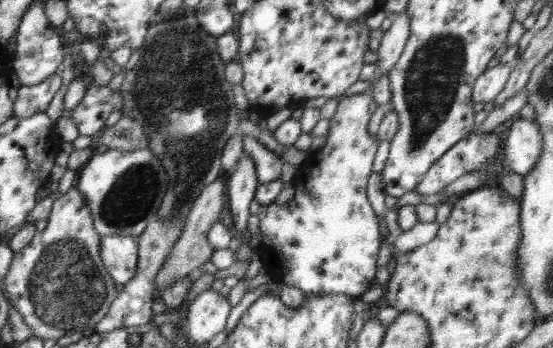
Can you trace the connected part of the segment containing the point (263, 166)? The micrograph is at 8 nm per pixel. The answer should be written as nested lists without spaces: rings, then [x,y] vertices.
[[[243,136],[243,152],[247,152],[255,162],[259,184],[266,184],[280,179],[283,160],[274,152],[251,136]]]

